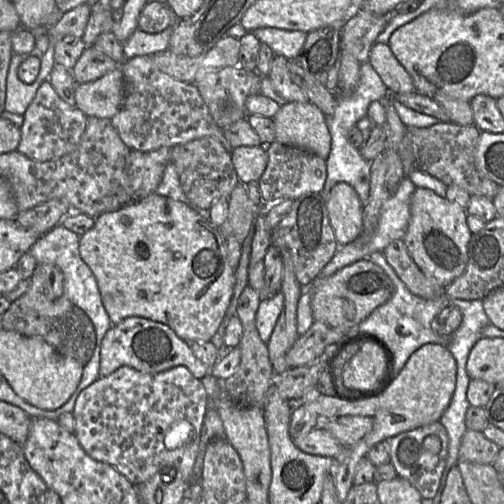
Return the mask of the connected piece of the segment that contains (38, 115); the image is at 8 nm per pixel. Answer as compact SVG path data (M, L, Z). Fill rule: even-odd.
M49 81L43 82L26 112L17 151L31 160L45 162L59 159L74 151L86 129L88 117L78 108L65 103Z

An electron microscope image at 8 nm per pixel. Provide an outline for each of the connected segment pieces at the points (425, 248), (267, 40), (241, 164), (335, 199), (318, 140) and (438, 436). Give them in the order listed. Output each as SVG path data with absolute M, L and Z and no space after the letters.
M416 187L410 201L410 220L403 237L405 246L421 271L445 288L460 276L468 260L472 232L467 225L467 211L458 203L441 197L428 188Z
M257 28L252 33L261 43L267 44L276 55L282 55L287 59L297 58L307 34L304 31L291 31L279 28Z
M241 146L232 149L232 162L240 183L259 182L268 164L267 147Z
M346 182L336 183L330 191L327 211L340 245L351 243L361 235L363 204L352 186Z
M287 102L272 118L276 142L294 146L327 159L331 150L331 134L327 117L310 102Z
M440 421L402 432L386 440L391 463L399 477L408 480L423 498L436 495L448 456L448 433Z

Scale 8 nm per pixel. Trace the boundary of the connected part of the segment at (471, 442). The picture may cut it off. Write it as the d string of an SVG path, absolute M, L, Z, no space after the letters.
M469 430L462 437L458 458L460 461L493 464L501 448L485 437L483 432Z

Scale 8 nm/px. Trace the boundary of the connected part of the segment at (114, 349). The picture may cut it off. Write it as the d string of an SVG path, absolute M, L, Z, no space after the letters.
M129 317L119 324L113 325L103 338L100 351L99 376L102 378L124 366L148 374L184 366L199 380L207 375L225 380L237 371L241 361L238 347L230 349L220 345L220 359L212 367L209 367L194 355L190 343L178 337L169 326L142 317Z

